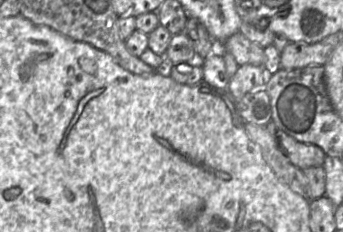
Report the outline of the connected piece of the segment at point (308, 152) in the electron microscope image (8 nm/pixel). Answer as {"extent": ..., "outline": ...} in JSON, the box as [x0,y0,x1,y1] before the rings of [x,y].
{"extent":[265,121,326,170],"outline":[[[270,121],[265,128],[294,166],[301,170],[323,166],[326,153],[320,147],[295,140],[280,129],[274,121]]]}

